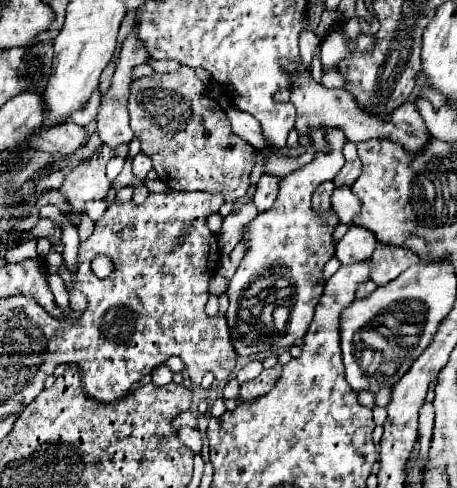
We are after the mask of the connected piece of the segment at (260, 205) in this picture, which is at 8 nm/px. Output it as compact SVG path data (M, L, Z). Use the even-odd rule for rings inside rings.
M267 174L261 176L261 180L257 182L257 190L253 194L253 204L257 206L259 212L271 208L271 204L275 202L275 196L277 196L277 186L279 186L279 178L267 176Z

